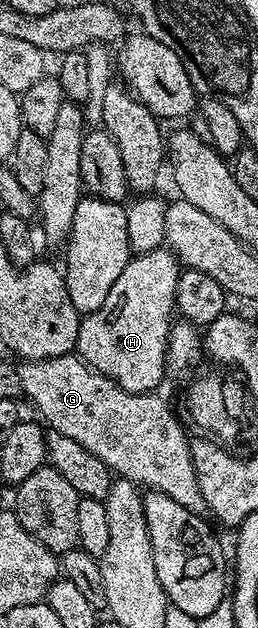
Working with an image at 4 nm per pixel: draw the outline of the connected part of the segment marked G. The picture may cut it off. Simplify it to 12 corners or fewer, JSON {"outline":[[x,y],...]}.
{"outline":[[71,353],[21,362],[51,430],[121,479],[205,510],[159,394]]}

